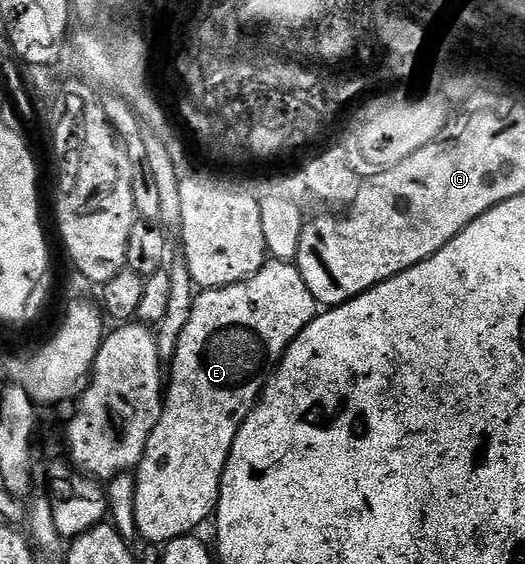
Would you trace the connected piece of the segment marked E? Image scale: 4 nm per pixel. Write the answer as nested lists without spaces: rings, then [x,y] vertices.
[[[273,259],[267,260],[266,264],[260,267],[260,271],[256,271],[251,277],[240,283],[232,283],[223,289],[203,289],[195,296],[188,323],[185,324],[184,331],[180,333],[180,339],[176,343],[176,351],[168,365],[168,384],[164,389],[162,414],[144,447],[144,453],[134,479],[136,487],[135,523],[138,528],[138,537],[141,540],[151,541],[152,544],[158,545],[157,547],[165,546],[167,541],[198,531],[198,528],[205,523],[206,516],[209,513],[211,516],[215,512],[222,472],[226,466],[228,455],[232,451],[232,443],[236,439],[244,419],[254,410],[254,404],[261,397],[262,390],[266,388],[266,382],[270,380],[271,373],[278,367],[278,362],[286,354],[286,348],[290,346],[290,342],[296,339],[296,335],[300,335],[300,331],[304,331],[304,327],[308,327],[308,323],[314,321],[319,312],[318,300],[312,295],[312,291],[308,291],[308,283],[304,283],[297,264]]]

